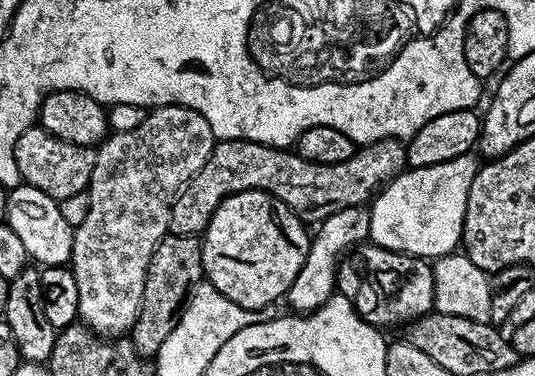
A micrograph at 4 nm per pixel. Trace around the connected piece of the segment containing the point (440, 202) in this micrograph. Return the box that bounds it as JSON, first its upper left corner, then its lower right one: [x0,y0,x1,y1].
[370,152,480,260]

